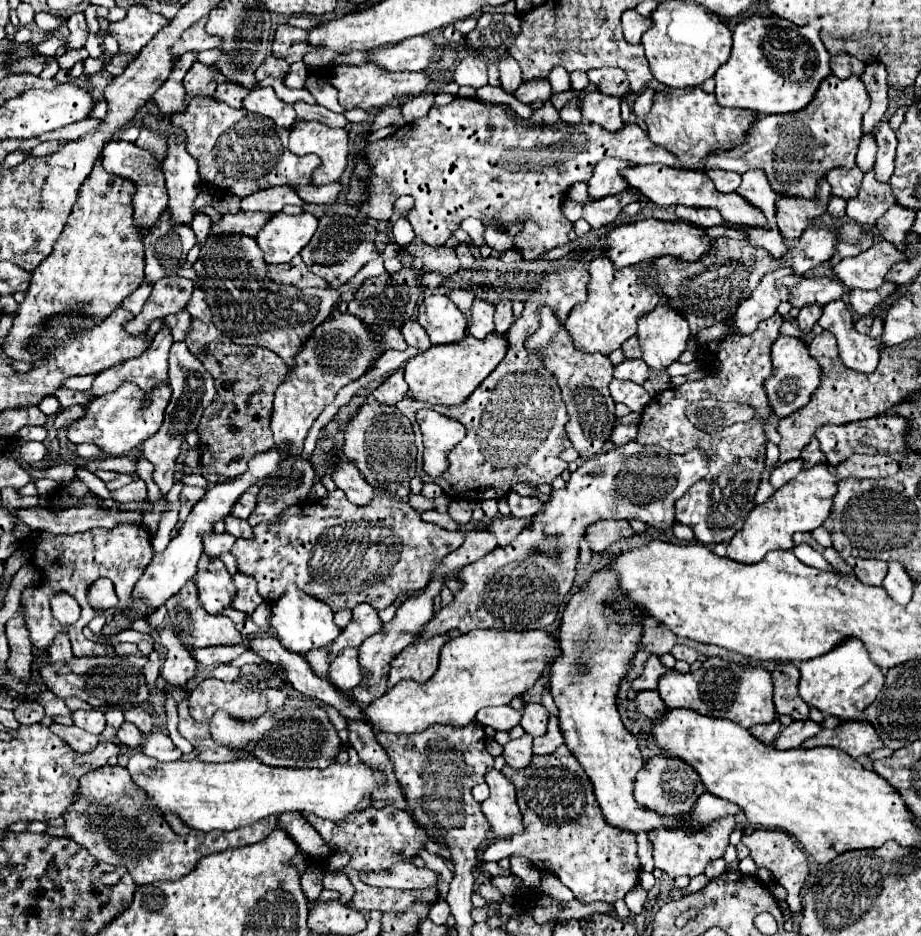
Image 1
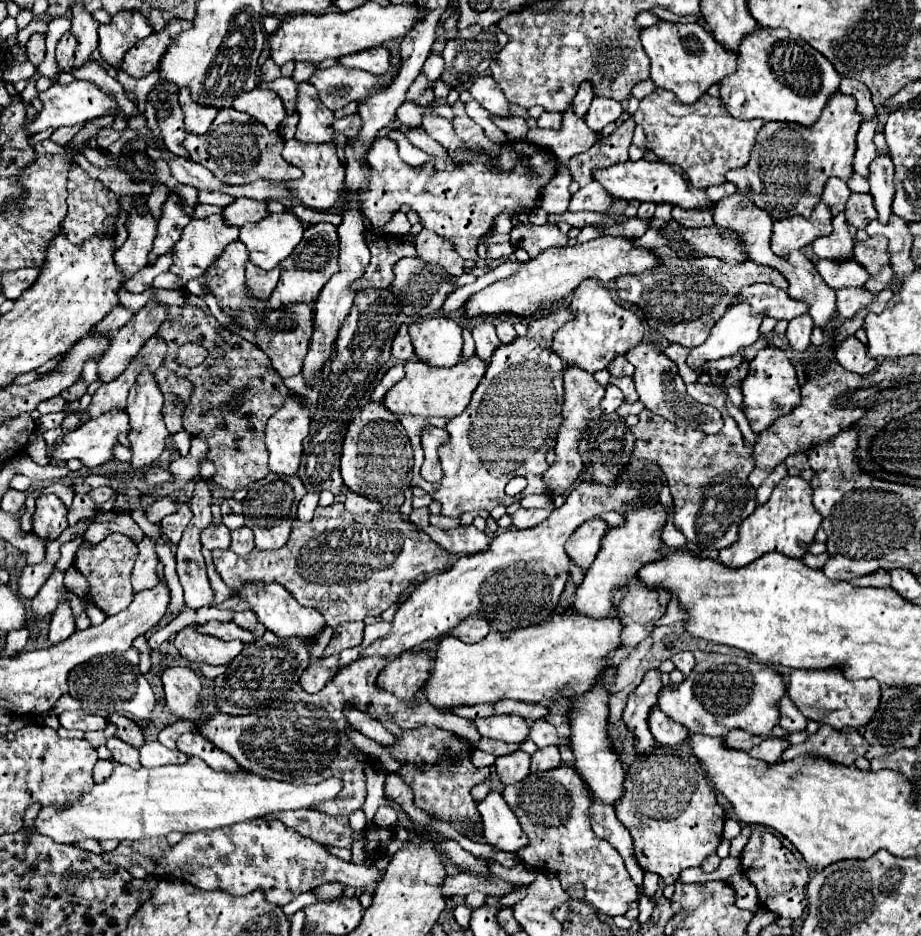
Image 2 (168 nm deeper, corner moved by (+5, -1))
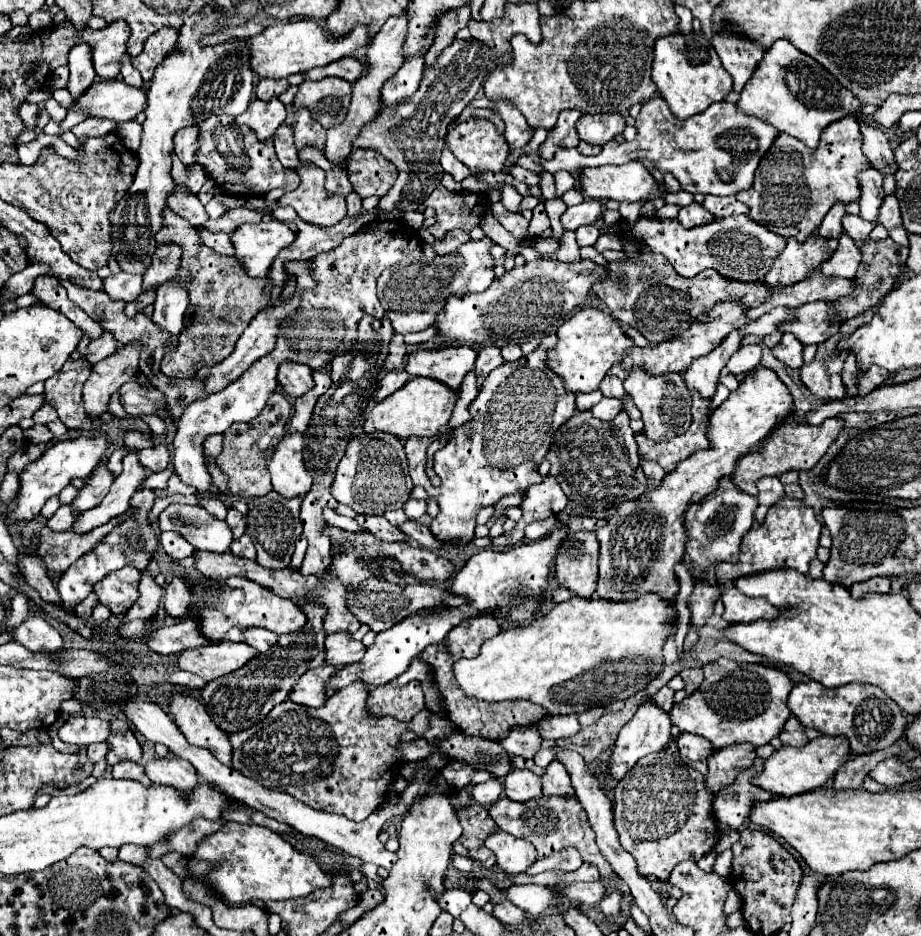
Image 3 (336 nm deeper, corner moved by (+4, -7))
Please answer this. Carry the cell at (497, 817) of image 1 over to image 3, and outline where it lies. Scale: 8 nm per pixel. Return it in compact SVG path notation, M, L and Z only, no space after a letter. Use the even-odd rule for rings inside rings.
M499 827L489 839L485 839L485 845L495 853L497 865L505 873L523 873L537 859L537 851L531 843L517 839Z

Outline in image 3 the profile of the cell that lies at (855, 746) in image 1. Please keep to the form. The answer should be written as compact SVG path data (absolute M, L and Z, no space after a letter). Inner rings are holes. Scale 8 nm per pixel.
M817 737L813 741L809 741L805 747L781 747L777 749L767 761L765 761L765 769L761 775L753 777L753 783L759 785L765 791L771 791L775 795L797 795L797 793L805 793L817 787L823 787L827 783L827 779L831 779L835 775L835 771L845 765L851 759L851 751L849 751L849 741L845 737Z

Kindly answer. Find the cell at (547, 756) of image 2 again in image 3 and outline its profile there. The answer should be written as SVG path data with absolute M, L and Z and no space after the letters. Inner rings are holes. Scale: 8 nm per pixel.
M551 761L541 775L543 781L543 795L573 795L571 779L565 767L559 761Z

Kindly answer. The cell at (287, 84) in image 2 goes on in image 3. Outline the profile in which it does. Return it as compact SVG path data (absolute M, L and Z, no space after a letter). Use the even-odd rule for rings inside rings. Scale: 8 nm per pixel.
M293 103L285 105L287 109L287 119L285 123L289 123L289 127L293 127L293 135L295 135L295 147L303 149L305 145L317 145L319 149L325 149L325 133L327 129L321 127L321 123L317 123L307 107L295 107Z

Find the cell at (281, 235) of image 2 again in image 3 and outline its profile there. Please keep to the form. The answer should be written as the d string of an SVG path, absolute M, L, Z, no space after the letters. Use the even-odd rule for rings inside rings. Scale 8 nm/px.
M277 219L261 221L257 225L241 225L231 235L235 257L251 277L267 277L275 257L293 243L295 231Z

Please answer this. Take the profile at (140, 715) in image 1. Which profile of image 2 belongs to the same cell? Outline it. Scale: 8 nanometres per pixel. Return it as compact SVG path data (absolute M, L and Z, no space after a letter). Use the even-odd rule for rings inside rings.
M112 713L108 717L108 721L116 725L116 737L120 741L124 741L124 743L128 743L132 747L142 747L144 745L142 731L140 731L140 727L132 719L126 719L126 717L118 715L118 713Z

